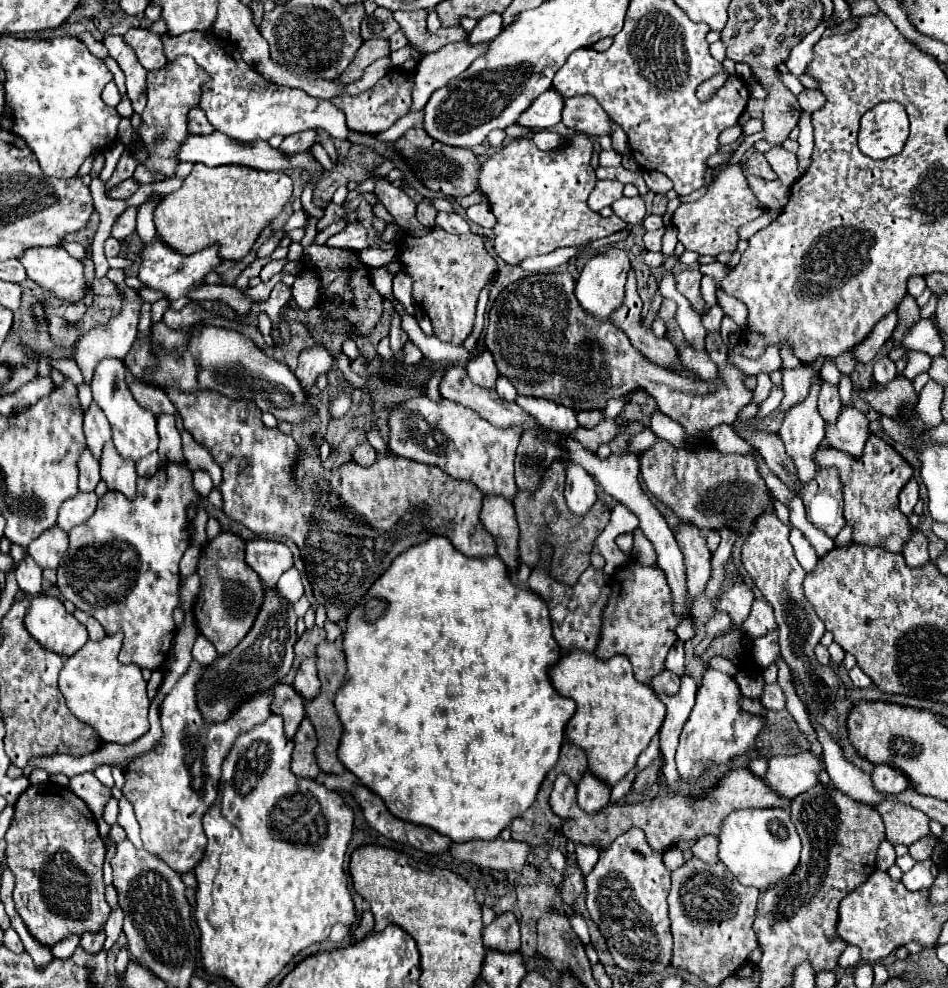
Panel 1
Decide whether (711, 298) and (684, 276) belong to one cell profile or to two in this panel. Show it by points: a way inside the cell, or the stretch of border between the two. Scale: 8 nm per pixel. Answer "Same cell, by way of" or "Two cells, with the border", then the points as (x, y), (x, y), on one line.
Two cells, with the border (704, 276), (700, 282), (700, 292), (702, 298), (704, 299), (704, 312)

